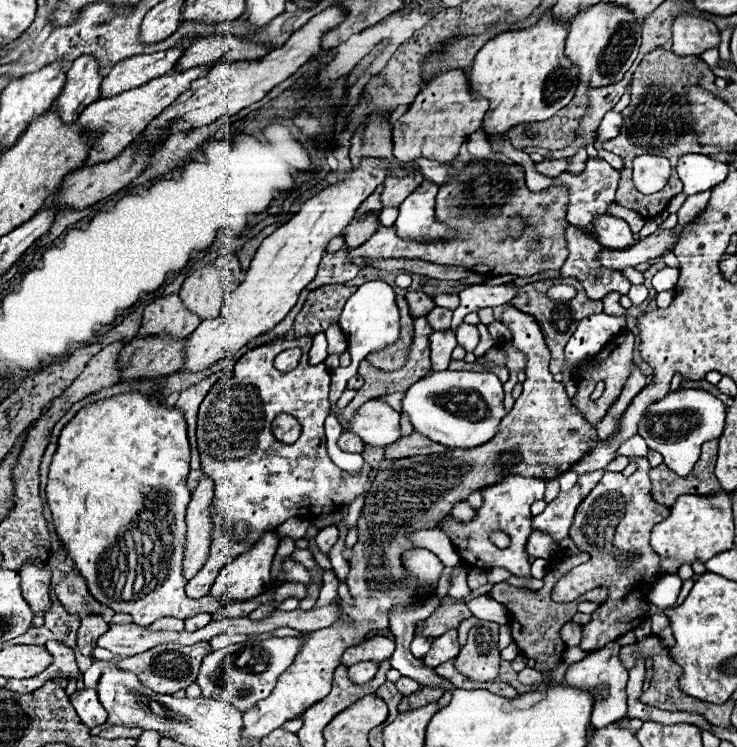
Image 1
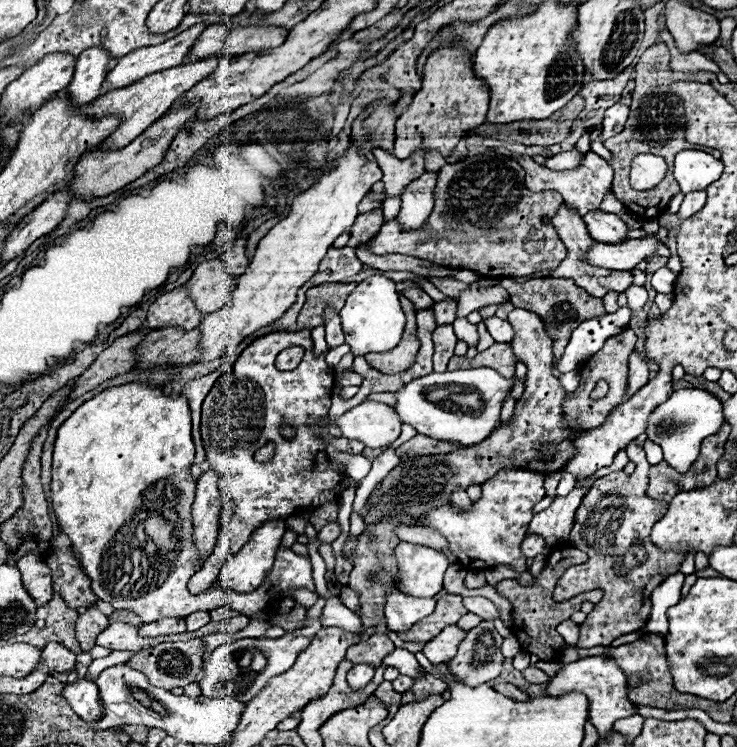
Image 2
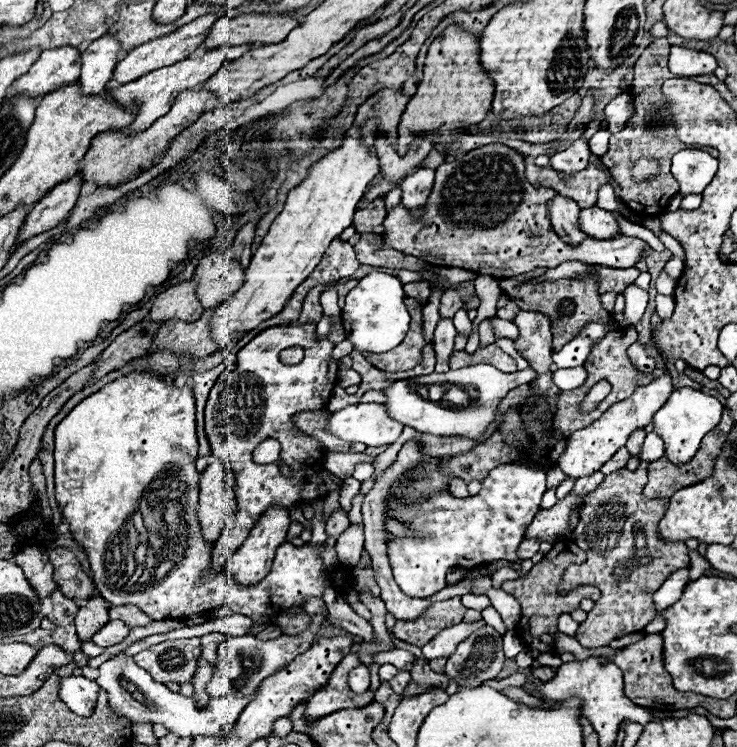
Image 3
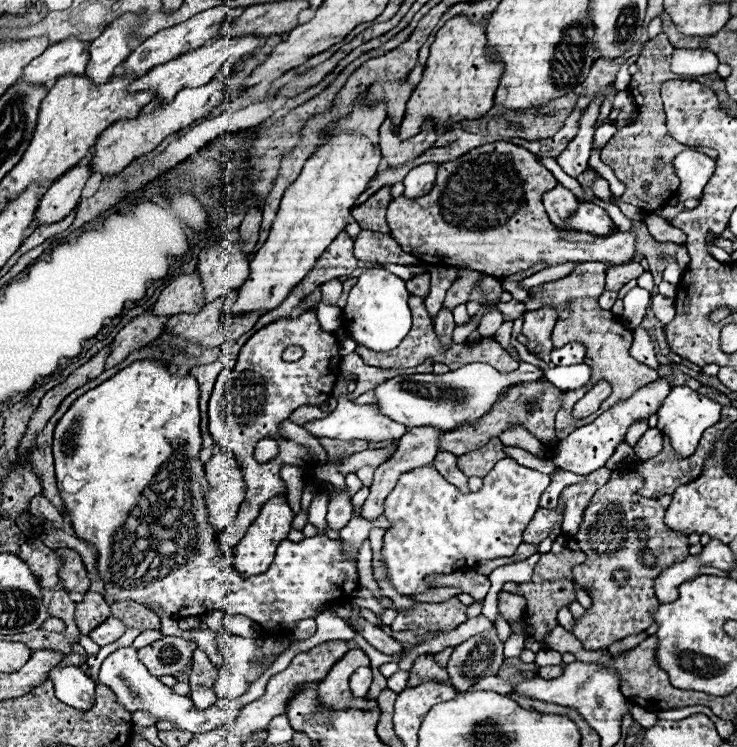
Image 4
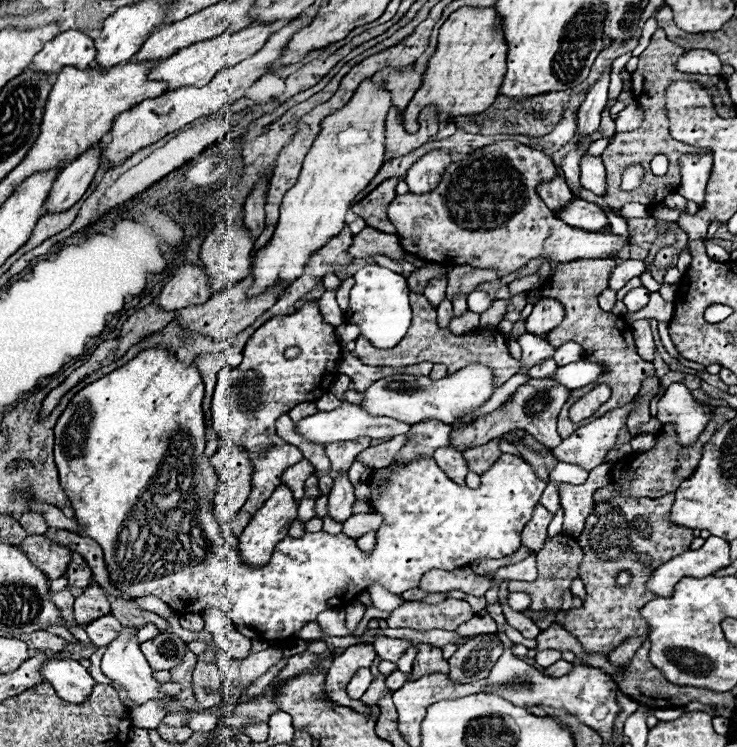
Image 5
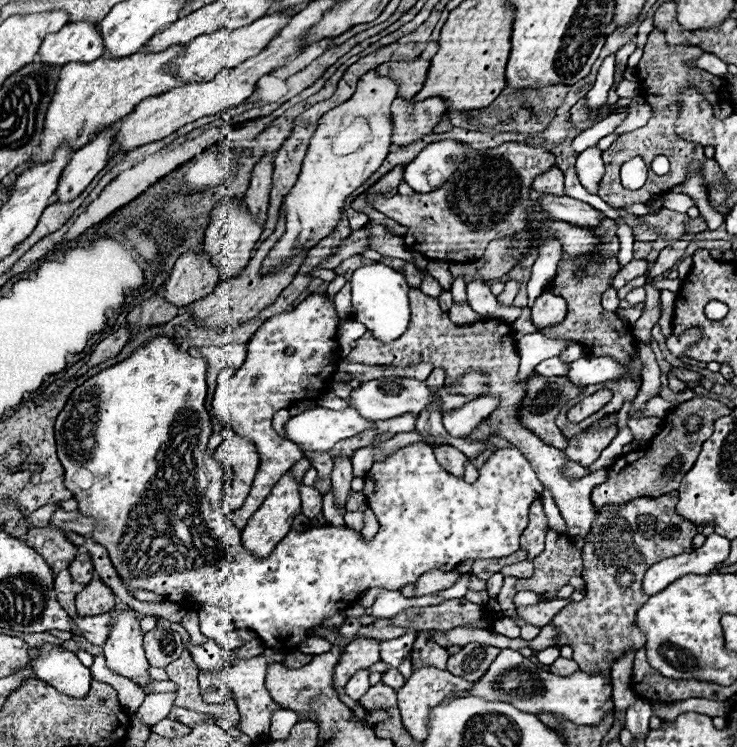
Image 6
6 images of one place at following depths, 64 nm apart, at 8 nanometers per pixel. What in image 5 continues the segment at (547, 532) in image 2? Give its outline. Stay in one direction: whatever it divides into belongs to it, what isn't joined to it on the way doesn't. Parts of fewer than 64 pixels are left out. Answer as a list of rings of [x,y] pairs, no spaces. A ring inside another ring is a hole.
[[[536,506],[534,508],[534,516],[532,520],[526,524],[524,532],[522,532],[522,544],[530,548],[531,554],[536,554],[538,550],[542,550],[544,542],[546,542],[546,530],[548,524],[552,520],[552,514],[544,508],[544,506]]]

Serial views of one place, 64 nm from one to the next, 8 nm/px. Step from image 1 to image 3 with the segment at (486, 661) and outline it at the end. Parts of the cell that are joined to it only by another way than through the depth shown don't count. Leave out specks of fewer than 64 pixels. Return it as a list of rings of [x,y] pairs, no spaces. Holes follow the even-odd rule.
[[[482,626],[476,632],[472,632],[464,642],[458,644],[456,652],[448,658],[446,674],[452,676],[462,688],[478,688],[482,682],[498,676],[498,672],[504,666],[504,660],[506,658],[502,652],[502,636],[492,626]]]

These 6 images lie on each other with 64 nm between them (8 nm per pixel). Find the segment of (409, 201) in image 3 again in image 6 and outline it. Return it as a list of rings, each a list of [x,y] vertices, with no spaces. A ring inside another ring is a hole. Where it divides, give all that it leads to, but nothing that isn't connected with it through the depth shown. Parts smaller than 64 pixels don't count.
[[[454,140],[430,144],[416,156],[416,160],[412,160],[404,168],[404,180],[414,192],[426,194],[442,186],[448,180],[450,172],[454,172],[454,168],[458,168],[462,160],[464,160],[462,144]]]

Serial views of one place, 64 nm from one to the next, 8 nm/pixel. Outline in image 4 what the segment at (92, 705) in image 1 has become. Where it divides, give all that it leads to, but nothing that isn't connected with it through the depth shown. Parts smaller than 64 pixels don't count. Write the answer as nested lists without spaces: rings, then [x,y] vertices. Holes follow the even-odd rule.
[[[78,666],[50,670],[50,680],[56,686],[56,698],[76,710],[90,710],[96,696],[96,682],[88,678]]]

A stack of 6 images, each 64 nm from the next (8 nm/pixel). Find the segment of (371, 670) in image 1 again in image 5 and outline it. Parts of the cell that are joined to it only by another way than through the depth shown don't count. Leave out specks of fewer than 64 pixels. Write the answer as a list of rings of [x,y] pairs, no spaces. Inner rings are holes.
[[[360,668],[360,670],[352,676],[352,680],[350,680],[350,684],[348,684],[348,696],[354,698],[354,700],[360,700],[362,694],[368,690],[370,682],[372,682],[370,670],[368,670],[368,668]]]

